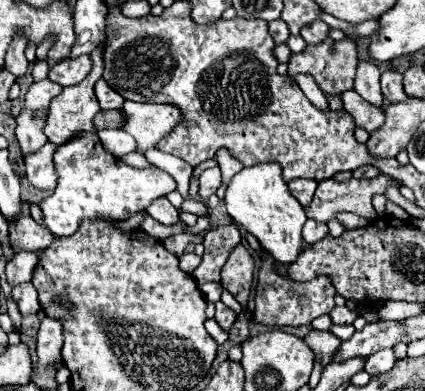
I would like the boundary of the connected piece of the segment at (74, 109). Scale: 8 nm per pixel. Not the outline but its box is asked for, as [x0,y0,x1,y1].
[44,45,104,145]

